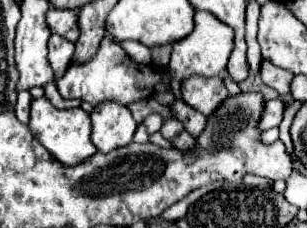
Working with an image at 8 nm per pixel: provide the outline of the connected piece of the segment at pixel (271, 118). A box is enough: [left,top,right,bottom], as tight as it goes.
[258,99,284,131]

